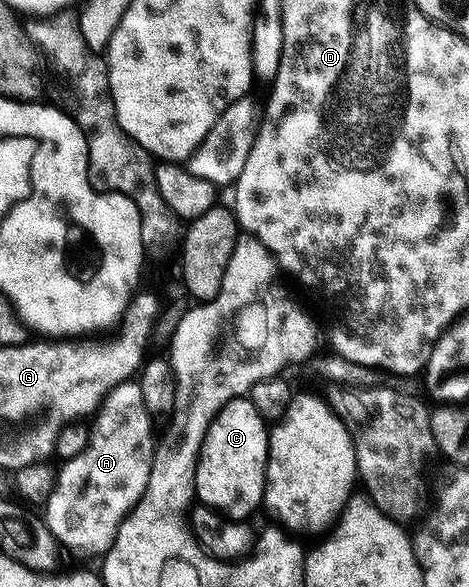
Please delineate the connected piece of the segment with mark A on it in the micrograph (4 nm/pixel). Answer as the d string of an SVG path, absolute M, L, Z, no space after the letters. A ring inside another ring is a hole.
M137 381L116 385L104 397L89 425L84 449L67 459L57 471L56 483L44 503L44 519L61 547L84 554L107 553L120 523L149 483L154 434Z

